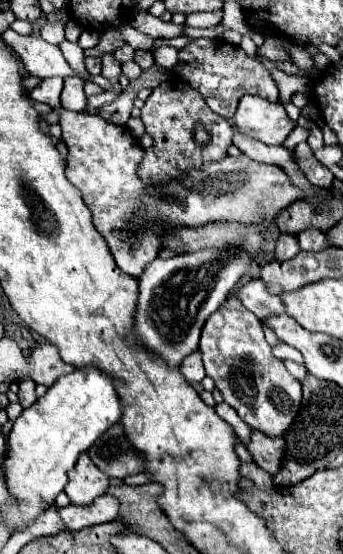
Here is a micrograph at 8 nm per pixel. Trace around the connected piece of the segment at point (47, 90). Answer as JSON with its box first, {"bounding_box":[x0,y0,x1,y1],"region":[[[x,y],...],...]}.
{"bounding_box":[29,76,63,110],"region":[[[55,76],[55,78],[43,80],[35,90],[29,92],[29,96],[33,100],[37,100],[37,102],[45,102],[51,108],[59,110],[59,108],[63,108],[61,106],[61,90],[63,90],[63,78]]]}

